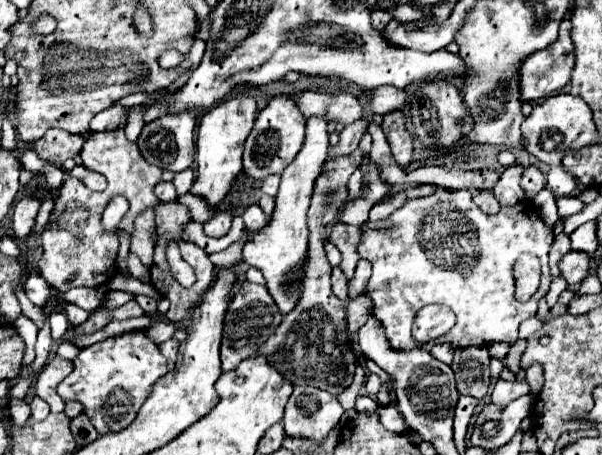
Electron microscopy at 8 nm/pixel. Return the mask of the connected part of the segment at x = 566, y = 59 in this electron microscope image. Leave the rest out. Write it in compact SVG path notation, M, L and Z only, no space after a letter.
M563 21L559 27L559 39L545 51L537 51L537 55L525 59L525 67L521 67L523 101L545 99L571 81L571 71L575 67L575 47L569 31L571 21Z

